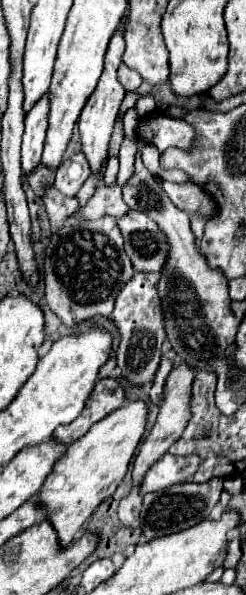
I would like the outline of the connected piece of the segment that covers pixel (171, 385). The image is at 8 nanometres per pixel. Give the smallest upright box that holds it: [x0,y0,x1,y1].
[132,362,196,484]

